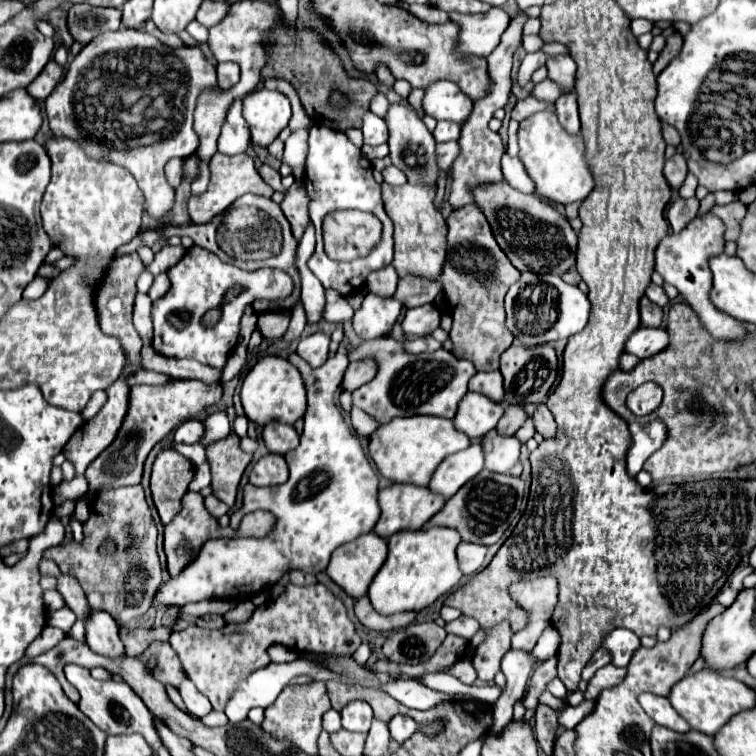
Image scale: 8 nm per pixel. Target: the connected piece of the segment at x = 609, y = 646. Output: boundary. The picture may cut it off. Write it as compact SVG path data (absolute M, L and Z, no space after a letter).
M616 628L616 630L608 632L600 642L600 648L608 650L614 666L628 666L628 662L638 646L640 646L638 636L626 628Z

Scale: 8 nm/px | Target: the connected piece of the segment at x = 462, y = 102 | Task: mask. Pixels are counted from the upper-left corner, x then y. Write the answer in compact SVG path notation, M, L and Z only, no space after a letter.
M436 82L424 88L422 100L424 114L436 120L452 120L464 124L466 116L472 112L472 100L452 82Z

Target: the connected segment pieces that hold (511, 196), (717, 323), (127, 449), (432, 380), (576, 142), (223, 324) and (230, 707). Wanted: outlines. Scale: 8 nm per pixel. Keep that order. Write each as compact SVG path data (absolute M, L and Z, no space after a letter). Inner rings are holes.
M504 180L474 186L470 192L476 206L484 212L488 224L492 226L496 242L520 272L560 276L574 266L578 236L568 224L566 216L552 202L542 200L536 194L524 194Z
M710 212L702 218L694 218L682 232L678 234L666 234L658 248L656 248L656 272L664 278L666 284L672 284L678 294L684 298L684 302L696 312L698 320L704 324L704 328L710 332L714 340L744 340L748 336L742 322L728 316L726 312L720 312L712 300L712 272L710 272L710 258L722 254L724 250L724 224L720 218L712 216Z
M172 380L158 386L132 386L128 398L128 412L114 438L114 442L88 466L86 480L90 492L100 492L102 488L120 488L140 484L142 466L148 452L156 442L166 438L174 428L178 428L188 418L200 418L210 406L222 398L220 384L204 384L202 380Z
M346 335L342 342L347 345L350 362L364 356L374 356L378 360L378 374L374 376L374 380L352 392L354 404L366 414L370 414L378 422L378 426L388 424L396 416L432 414L442 418L454 418L460 400L468 392L468 380L476 374L472 362L460 360L444 348L438 348L432 354L424 352L422 356L412 356L402 350L402 342L388 336L364 342L360 348L353 348Z
M536 112L520 122L518 128L518 158L524 162L526 172L536 184L536 194L550 198L560 204L570 204L576 200L584 200L592 188L594 178L586 162L586 146L580 134L572 136L560 128L556 120L556 112Z
M192 246L186 252L186 256L168 270L168 276L172 282L170 290L152 306L154 350L170 358L174 356L194 358L200 364L206 364L218 370L226 366L226 360L236 346L244 306L248 306L256 298L274 300L274 298L286 298L292 292L292 278L286 272L270 270L270 268L244 272L232 264L220 262L216 254L200 246ZM234 286L242 286L242 292L234 296L230 302L226 302L226 294ZM214 308L220 308L220 320L212 328L208 328L202 324L202 316Z
M294 660L294 662L288 662L288 664L268 664L268 666L258 668L256 672L252 672L246 680L240 680L240 684L236 686L234 694L230 696L230 700L228 700L226 708L224 708L228 720L230 720L232 724L238 724L238 722L242 722L242 720L248 716L250 708L254 708L254 706L268 708L268 706L278 698L278 694L282 692L282 688L284 688L292 678L302 676L302 674L312 676L314 680L340 680L340 682L344 682L344 684L352 684L352 682L348 682L348 680L342 680L338 674L328 672L326 668L322 668L322 666L318 666L318 664L310 664L308 660Z

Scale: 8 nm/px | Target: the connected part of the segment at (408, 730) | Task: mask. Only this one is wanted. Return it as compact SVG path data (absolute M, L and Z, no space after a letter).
M398 714L398 716L394 716L394 718L390 720L390 734L392 734L398 742L408 740L408 738L416 732L416 728L418 728L418 724L416 724L410 716Z

